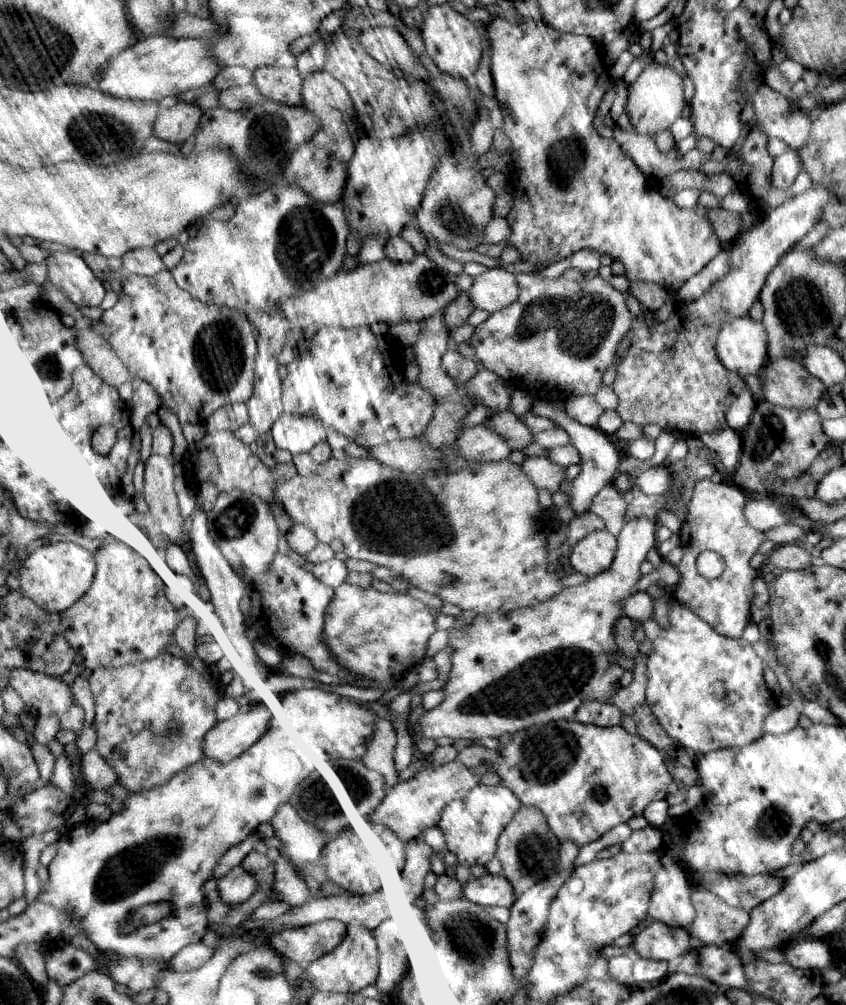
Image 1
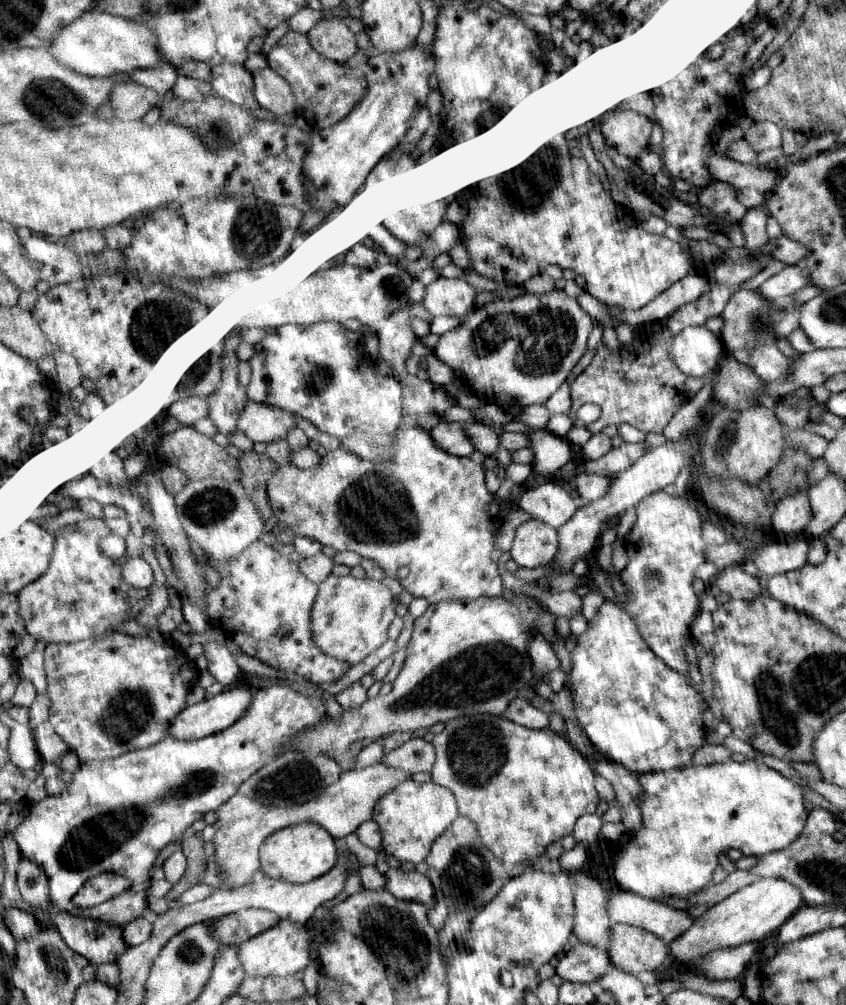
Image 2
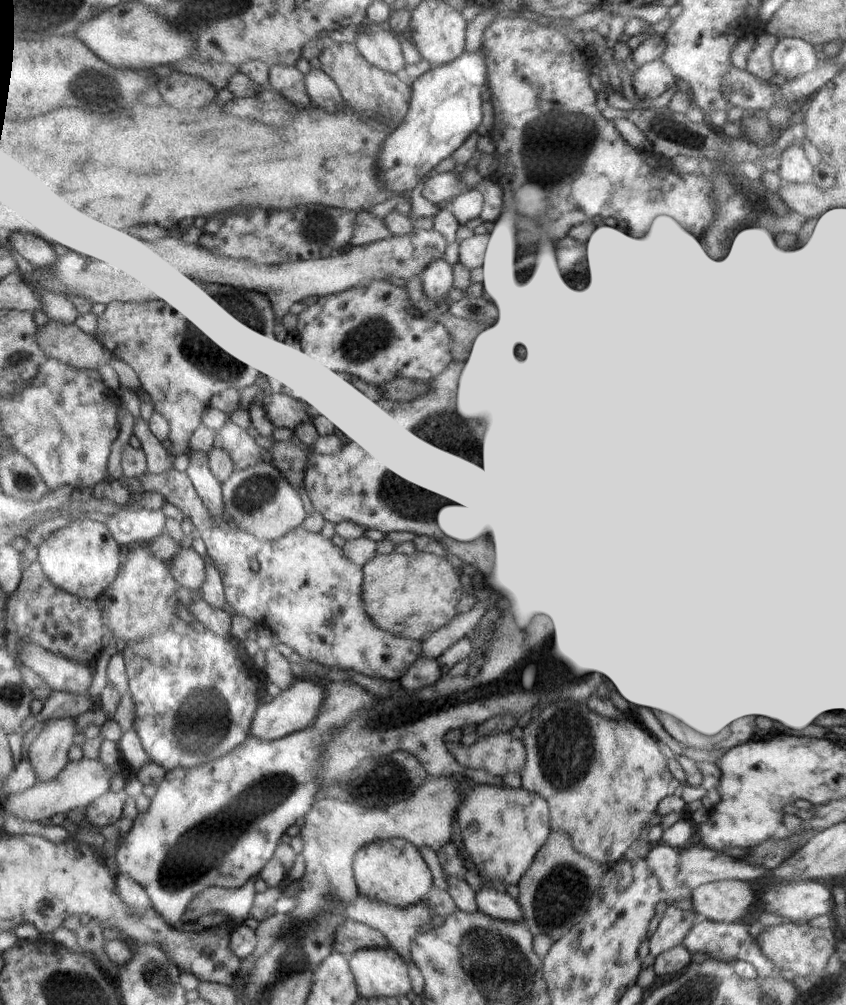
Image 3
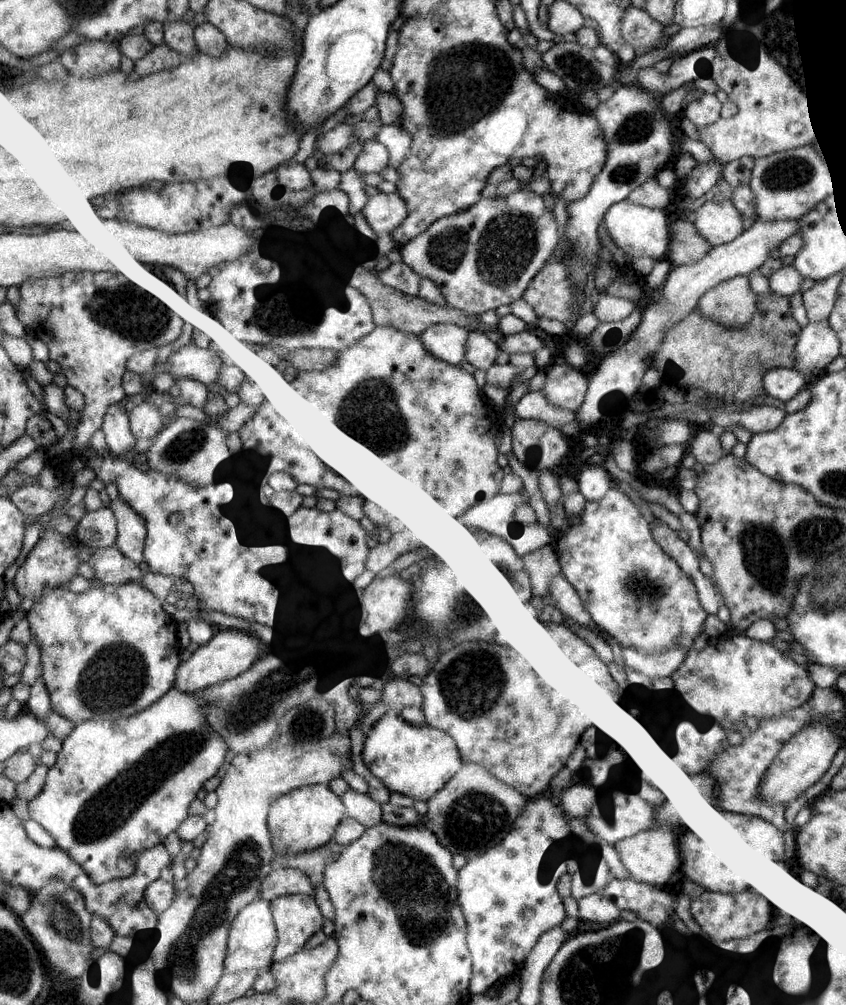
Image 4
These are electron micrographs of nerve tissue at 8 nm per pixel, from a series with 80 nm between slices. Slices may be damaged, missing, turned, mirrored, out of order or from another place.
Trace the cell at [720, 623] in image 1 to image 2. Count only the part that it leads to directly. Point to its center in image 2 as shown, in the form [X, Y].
[667, 543]

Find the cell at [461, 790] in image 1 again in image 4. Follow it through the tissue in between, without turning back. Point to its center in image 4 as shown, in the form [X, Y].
[190, 948]

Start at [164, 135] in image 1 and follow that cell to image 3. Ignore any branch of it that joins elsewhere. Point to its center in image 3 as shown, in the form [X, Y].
[184, 92]

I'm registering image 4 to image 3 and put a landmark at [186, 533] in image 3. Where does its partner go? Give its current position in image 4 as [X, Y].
[103, 498]

